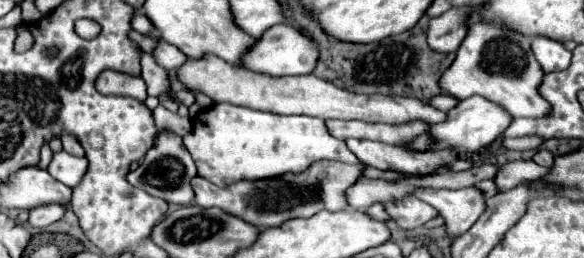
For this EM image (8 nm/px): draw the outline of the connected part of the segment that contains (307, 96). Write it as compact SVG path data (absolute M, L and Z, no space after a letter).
M204 56L202 60L188 60L180 68L180 80L186 88L194 92L208 94L214 102L230 102L238 106L248 106L254 110L266 110L274 114L306 114L316 116L322 120L362 120L372 124L406 124L414 120L422 120L430 126L444 122L448 116L446 112L418 100L418 98L404 98L404 96L382 96L382 94L354 94L338 88L330 82L316 78L314 74L308 76L286 76L286 78L270 78L266 74L256 74L240 68L232 68L228 62L216 56Z

